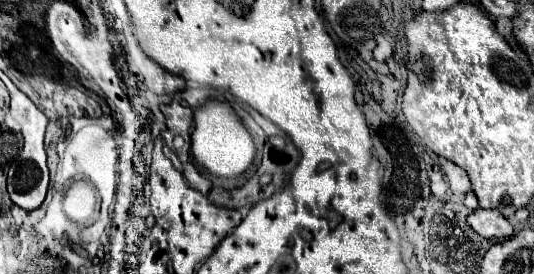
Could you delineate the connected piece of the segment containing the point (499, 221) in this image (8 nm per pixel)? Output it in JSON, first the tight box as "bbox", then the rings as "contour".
{"bbox":[467,207,513,239],"contour":[[[477,207],[469,213],[467,223],[477,231],[483,239],[507,239],[513,235],[513,225],[507,217],[503,217],[497,209]]]}

